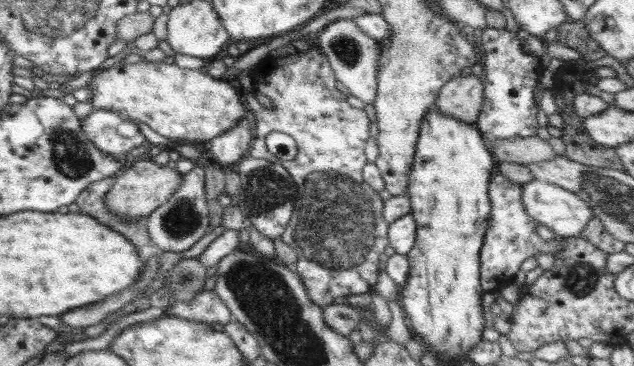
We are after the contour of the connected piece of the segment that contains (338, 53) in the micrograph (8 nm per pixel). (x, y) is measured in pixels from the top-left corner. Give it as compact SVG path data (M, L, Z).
M344 19L331 22L319 32L317 48L329 59L336 80L343 83L343 86L354 98L365 102L365 104L373 104L376 100L376 76L377 69L379 69L377 59L379 59L381 43L361 32L352 20Z

